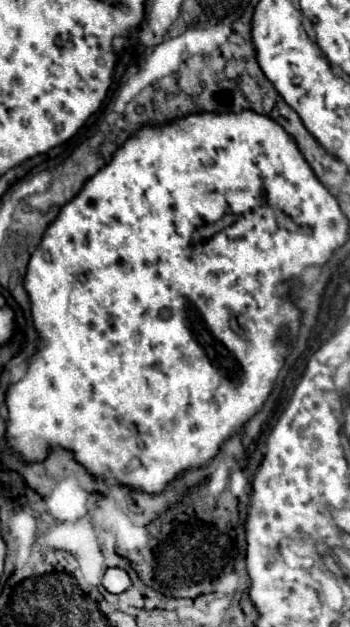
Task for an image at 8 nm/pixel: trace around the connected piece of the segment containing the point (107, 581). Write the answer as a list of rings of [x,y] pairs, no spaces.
[[[109,568],[103,576],[103,586],[113,594],[121,594],[131,588],[131,578],[123,568]]]

